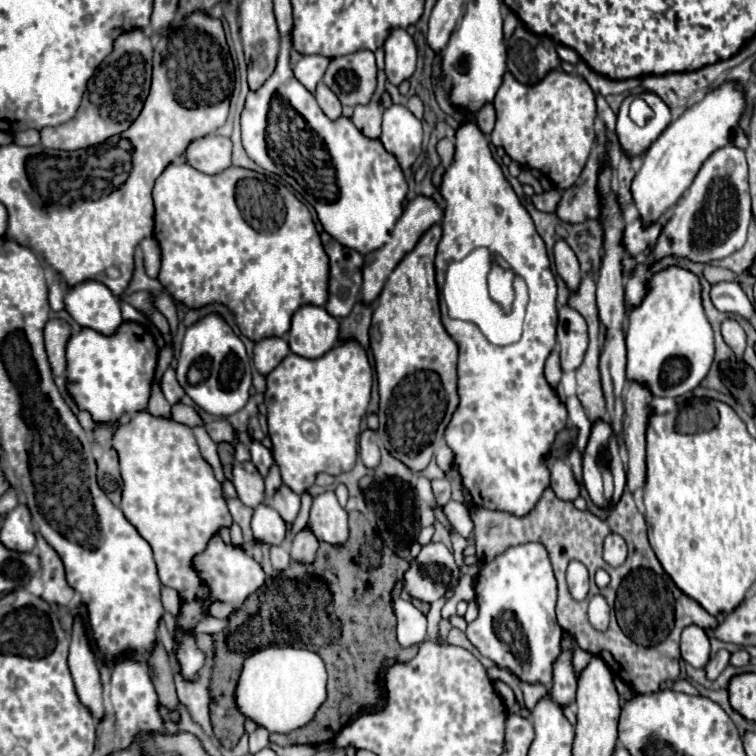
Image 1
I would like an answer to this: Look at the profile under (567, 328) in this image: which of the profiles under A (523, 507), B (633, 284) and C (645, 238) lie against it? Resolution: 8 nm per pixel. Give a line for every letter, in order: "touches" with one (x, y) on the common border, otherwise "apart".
A: touches (556, 327)
B: apart
C: apart

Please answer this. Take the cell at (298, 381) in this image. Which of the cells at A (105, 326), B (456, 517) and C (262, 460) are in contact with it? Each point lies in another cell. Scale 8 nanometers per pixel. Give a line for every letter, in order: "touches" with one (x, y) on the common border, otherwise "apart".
A: apart
B: apart
C: touches (272, 453)

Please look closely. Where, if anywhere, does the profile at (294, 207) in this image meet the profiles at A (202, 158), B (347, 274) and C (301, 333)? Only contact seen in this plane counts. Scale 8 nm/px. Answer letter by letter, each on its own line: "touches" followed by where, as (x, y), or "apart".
A: touches (203, 171)
B: touches (328, 268)
C: touches (297, 309)

